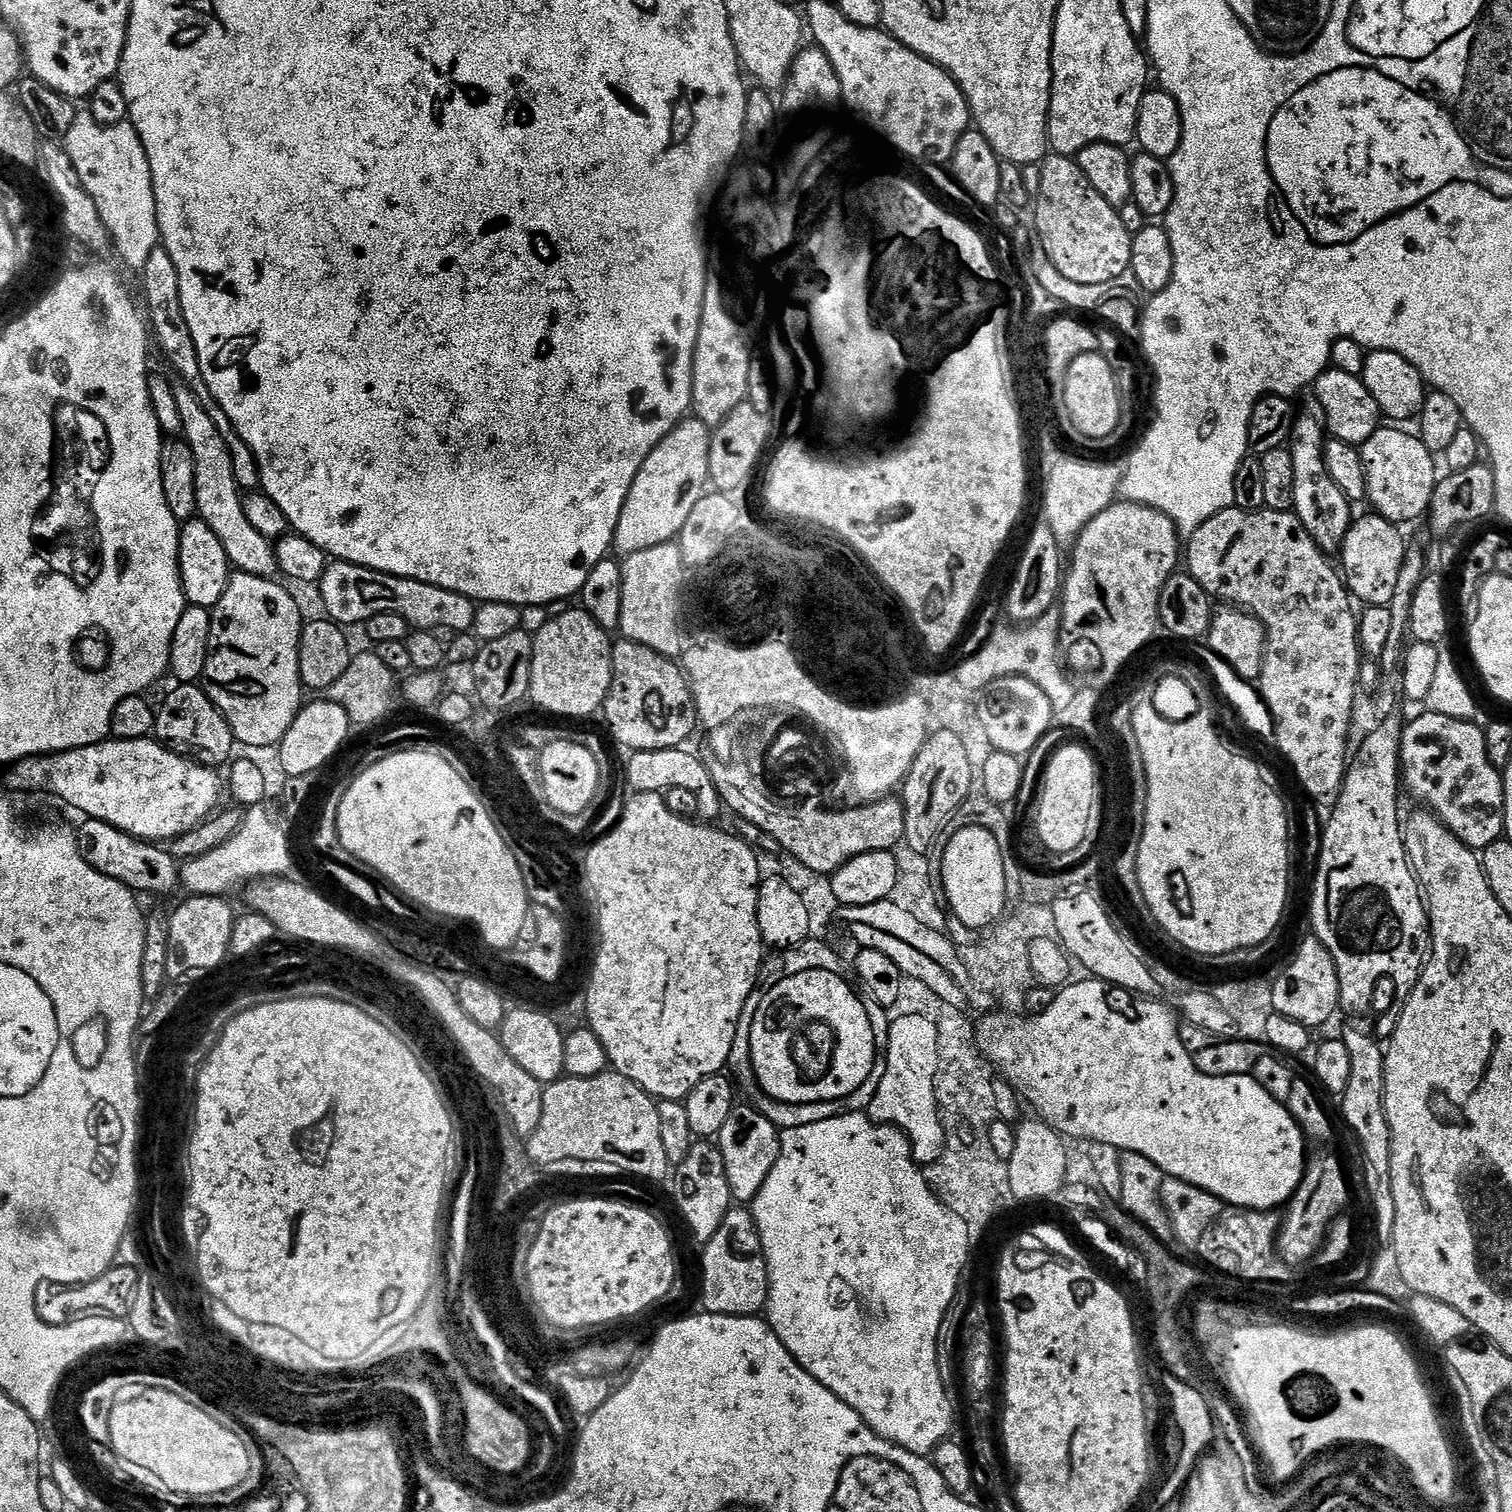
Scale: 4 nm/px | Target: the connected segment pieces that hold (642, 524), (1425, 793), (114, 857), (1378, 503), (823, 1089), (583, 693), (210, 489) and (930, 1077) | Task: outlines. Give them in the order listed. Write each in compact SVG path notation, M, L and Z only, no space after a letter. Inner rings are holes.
M685 419L676 425L670 434L654 446L654 450L642 462L638 474L628 491L622 514L618 518L612 548L620 551L621 557L638 550L650 550L650 546L673 543L679 537L690 510L705 495L708 479L709 429L701 420Z
M1421 711L1421 716L1416 716L1412 721L1403 725L1404 733L1400 743L1400 771L1402 773L1402 784L1408 792L1417 800L1417 805L1423 806L1431 812L1444 827L1449 828L1451 832L1458 837L1467 848L1473 850L1482 850L1490 846L1495 840L1501 839L1505 835L1504 830L1504 777L1501 769L1490 766L1490 754L1486 754L1486 738L1484 737L1484 728L1479 723L1471 720L1459 720L1458 718L1446 718L1446 714L1434 714L1433 712Z
M85 819L83 823L78 828L80 850L84 853L86 862L94 866L94 870L122 882L137 894L153 892L156 896L168 896L175 888L177 890L180 884L178 861L170 853L163 852L160 849L163 847L146 840L136 840L130 834L101 820Z
M1381 426L1360 448L1364 463L1367 503L1372 503L1379 515L1397 526L1404 526L1407 520L1416 520L1427 513L1432 495L1438 483L1436 476L1437 457L1420 441L1419 435L1403 432L1400 426Z
M807 970L779 982L762 998L750 1030L750 1050L756 1083L770 1099L782 1103L825 1103L847 1099L859 1093L868 1079L873 1079L872 1067L876 1064L878 1051L874 1030L866 1014L865 1001L856 997L857 989L852 989L844 980L845 977L836 972Z
M583 610L564 612L553 620L548 620L540 629L535 629L532 641L532 669L528 696L544 712L553 712L556 716L592 716L604 707L604 700L612 681L612 646L609 633L590 618Z
M176 382L172 390L181 419L182 439L190 446L190 454L194 454L194 494L199 519L204 520L210 530L214 530L218 542L222 542L222 550L226 550L229 565L235 571L275 577L278 569L273 545L265 536L258 534L258 530L254 530L254 526L250 526L246 519L242 492L237 488L234 478L230 450L222 434L218 434L218 426L214 426L214 418L210 418L205 403L201 403L187 387L191 388L187 383Z
M921 1012L897 1016L890 1023L889 1042L885 1047L884 1077L877 1079L876 1093L866 1107L867 1115L878 1124L890 1124L900 1129L912 1145L912 1158L917 1164L933 1164L944 1153L946 1133L942 1111L937 1103L936 1078L938 1030L935 1019Z

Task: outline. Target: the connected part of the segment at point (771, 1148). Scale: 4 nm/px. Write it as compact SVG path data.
M737 1106L732 1109L730 1118L726 1118L726 1126L722 1126L720 1131L718 1147L726 1166L726 1182L730 1182L733 1201L748 1206L755 1200L758 1190L762 1190L762 1182L770 1178L774 1162L778 1162L780 1132L754 1107L745 1107Z

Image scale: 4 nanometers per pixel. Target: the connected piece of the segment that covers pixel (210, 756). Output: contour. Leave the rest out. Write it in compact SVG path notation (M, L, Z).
M181 684L155 709L155 739L163 742L173 752L179 752L190 760L219 769L230 761L230 746L234 739L226 718L214 706L214 702L196 684Z

